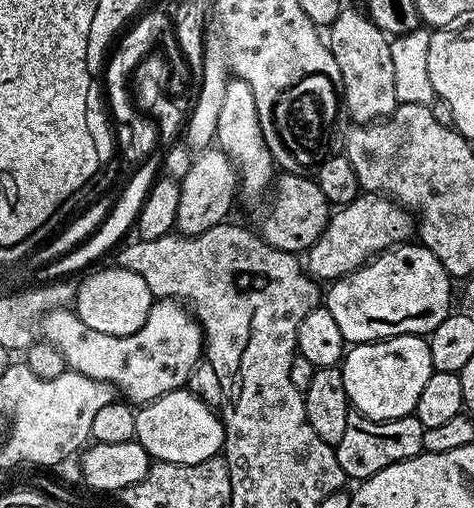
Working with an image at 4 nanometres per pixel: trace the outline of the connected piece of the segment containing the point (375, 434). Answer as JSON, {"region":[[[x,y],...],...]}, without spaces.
{"region":[[[359,413],[349,414],[346,421],[346,434],[342,436],[342,441],[338,441],[334,445],[338,465],[342,465],[344,474],[349,480],[363,481],[369,479],[374,473],[378,473],[398,461],[413,459],[416,455],[421,454],[424,451],[424,446],[422,445],[424,429],[422,421],[418,421],[415,414],[407,415],[401,419],[391,419],[390,421],[374,421]]]}

